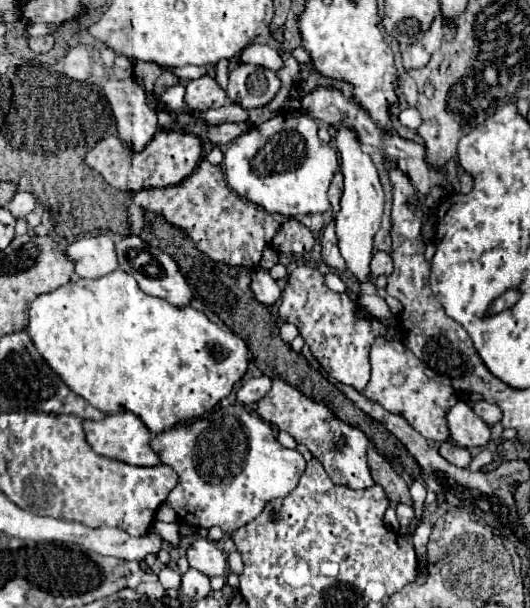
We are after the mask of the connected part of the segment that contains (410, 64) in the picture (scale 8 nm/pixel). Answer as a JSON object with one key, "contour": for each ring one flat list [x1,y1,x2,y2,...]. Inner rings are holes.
{"contour":[[409,44,403,50,405,68,423,68,429,62,429,54,421,44]]}

